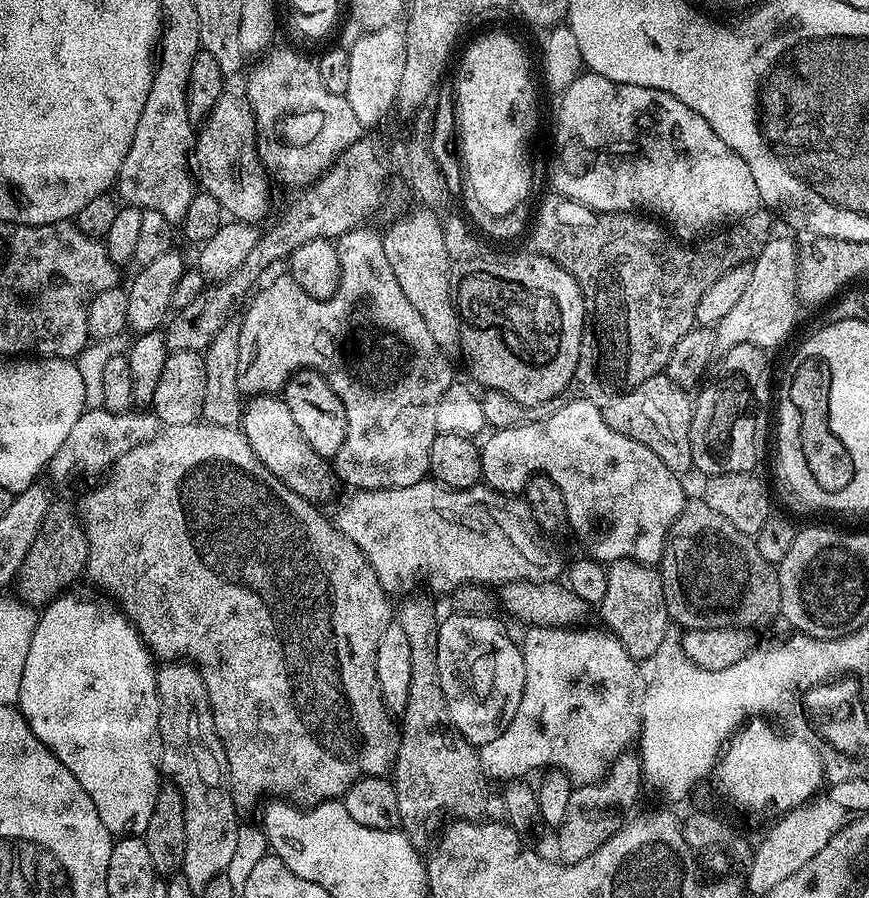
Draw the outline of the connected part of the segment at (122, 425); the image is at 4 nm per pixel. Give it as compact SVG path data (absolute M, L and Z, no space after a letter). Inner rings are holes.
M103 407L85 410L78 422L74 422L74 427L71 428L70 435L63 440L62 446L58 446L58 454L54 454L47 466L47 471L52 472L53 482L60 488L73 488L77 494L83 493L89 487L88 480L95 481L103 477L118 458L134 450L134 446L144 443L153 431L153 417L148 414L132 415L108 412Z

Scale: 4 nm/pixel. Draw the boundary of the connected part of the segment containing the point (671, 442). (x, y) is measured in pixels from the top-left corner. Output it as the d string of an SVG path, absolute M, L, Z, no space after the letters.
M667 374L651 376L634 390L614 396L603 405L604 421L610 430L618 430L618 434L626 434L626 438L634 438L634 442L642 442L646 450L654 450L670 471L677 474L691 473L692 451L690 450L690 426L692 425L692 409L694 400L685 389L670 382Z

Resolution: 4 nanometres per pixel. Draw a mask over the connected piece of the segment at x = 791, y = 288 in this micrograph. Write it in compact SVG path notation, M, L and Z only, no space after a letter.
M773 238L751 261L750 283L742 298L714 328L714 344L727 350L739 344L753 344L765 350L773 350L792 332L796 324L796 254L798 248L788 240Z

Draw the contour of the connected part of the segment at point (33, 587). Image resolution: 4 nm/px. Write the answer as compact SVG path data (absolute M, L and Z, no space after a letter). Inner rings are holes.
M53 501L49 503L45 517L39 527L35 540L31 542L30 550L24 558L12 581L15 597L28 607L42 608L50 604L66 586L70 585L79 575L82 576L88 562L88 543L85 540L84 529L81 526L73 505L66 502Z

